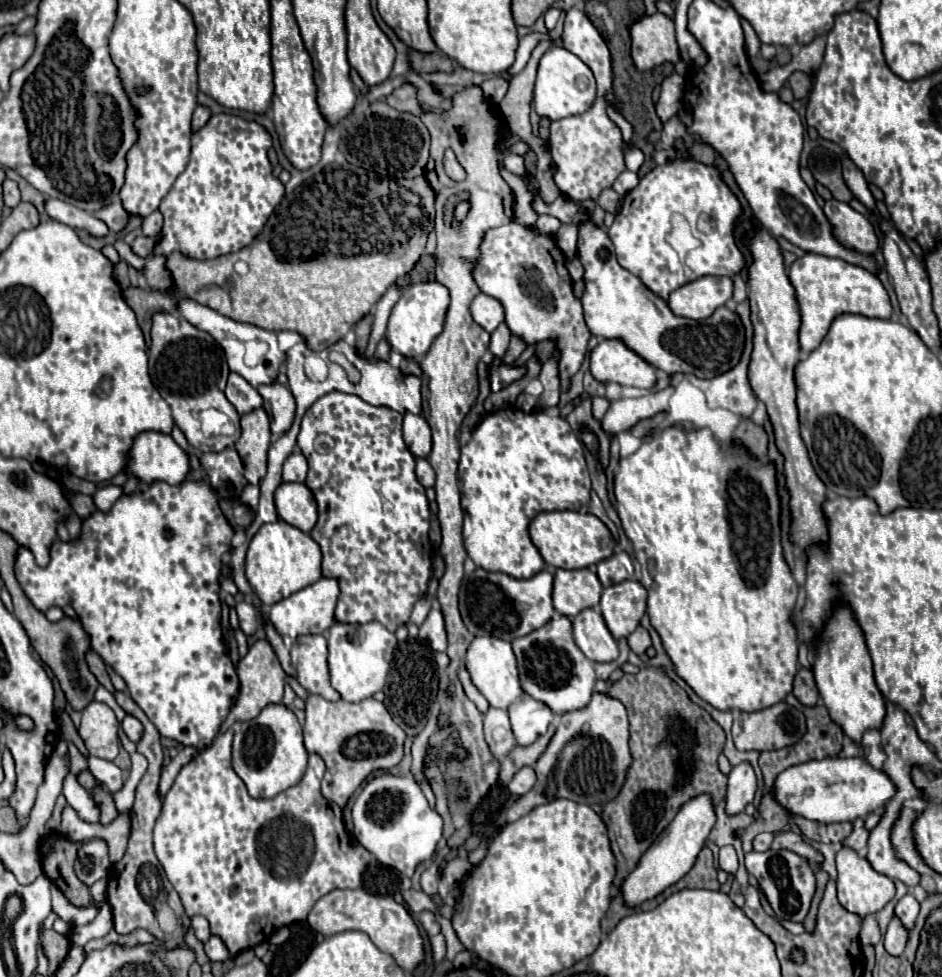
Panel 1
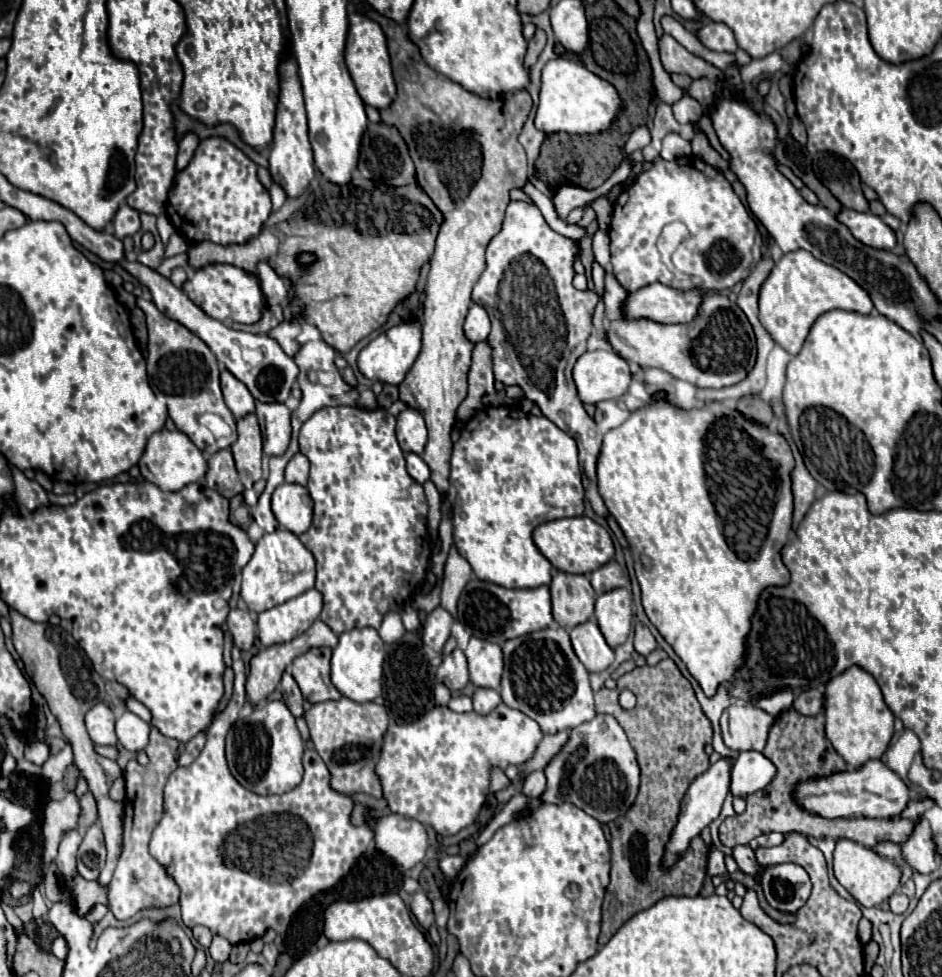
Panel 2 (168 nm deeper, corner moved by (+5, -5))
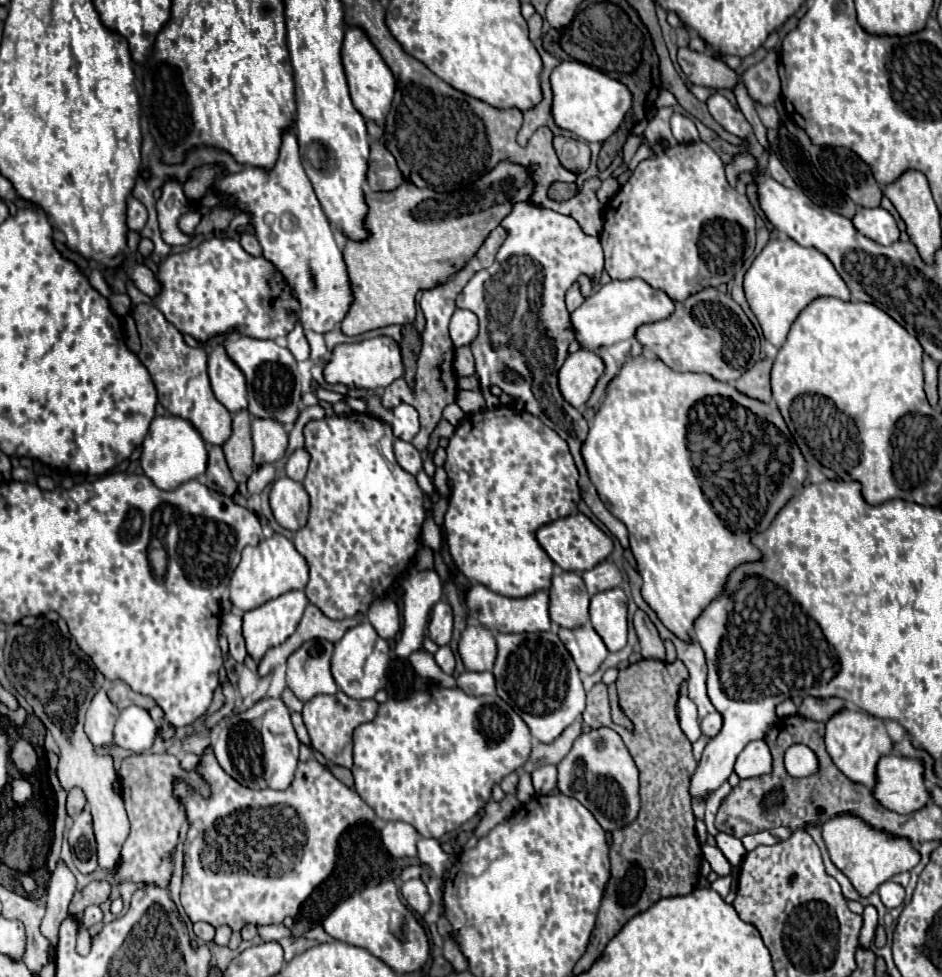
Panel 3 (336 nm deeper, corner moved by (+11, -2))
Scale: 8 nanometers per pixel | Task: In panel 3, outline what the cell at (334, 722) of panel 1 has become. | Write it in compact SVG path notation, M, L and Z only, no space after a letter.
M337 692L333 696L315 696L303 706L303 722L307 726L307 732L311 736L311 744L317 752L323 754L323 758L329 764L353 766L353 730L365 722L371 722L377 714L379 704L375 700L355 700L349 698L343 692Z

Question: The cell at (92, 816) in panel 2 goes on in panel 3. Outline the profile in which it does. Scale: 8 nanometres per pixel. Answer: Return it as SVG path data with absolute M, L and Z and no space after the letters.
M74 788L69 791L69 796L67 796L66 801L66 810L71 818L75 818L75 816L83 810L85 804L85 794L80 788Z

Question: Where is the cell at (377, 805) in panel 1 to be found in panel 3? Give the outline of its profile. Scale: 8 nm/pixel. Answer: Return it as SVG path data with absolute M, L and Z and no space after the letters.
M389 822L385 828L380 831L383 845L391 856L395 858L407 858L407 856L417 856L417 830L411 824L401 822L401 826L393 826Z

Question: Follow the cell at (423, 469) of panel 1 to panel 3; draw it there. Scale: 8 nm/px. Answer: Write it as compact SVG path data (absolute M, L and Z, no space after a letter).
M395 440L395 458L399 462L399 466L403 470L407 470L409 474L417 474L421 468L423 468L423 460L421 460L421 454L419 450L409 444L409 442L403 442L403 440Z

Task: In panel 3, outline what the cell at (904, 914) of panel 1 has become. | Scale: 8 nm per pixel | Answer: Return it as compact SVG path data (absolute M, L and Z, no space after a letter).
M883 882L879 886L879 896L881 896L881 902L887 906L887 908L897 908L903 904L905 900L905 890L903 886L895 884L895 882Z

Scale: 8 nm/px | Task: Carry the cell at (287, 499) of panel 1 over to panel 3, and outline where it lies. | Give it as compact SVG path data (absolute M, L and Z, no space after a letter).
M287 476L279 478L271 486L269 502L271 502L275 520L283 528L295 532L305 526L307 516L309 516L309 494L305 492L303 484L293 482Z

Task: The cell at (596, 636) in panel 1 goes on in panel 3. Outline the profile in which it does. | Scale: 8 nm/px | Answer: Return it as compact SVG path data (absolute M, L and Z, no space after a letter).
M591 624L579 628L559 628L559 638L573 656L579 672L585 674L593 674L609 654L609 650L605 648L599 634L591 628Z

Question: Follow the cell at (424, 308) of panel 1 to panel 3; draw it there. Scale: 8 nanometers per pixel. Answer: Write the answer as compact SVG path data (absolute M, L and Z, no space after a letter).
M379 336L373 340L363 340L355 344L341 344L333 350L329 364L325 366L325 380L335 384L341 382L349 388L365 388L365 390L375 390L375 388L387 388L391 382L403 376L403 360L401 360L401 348L393 338Z

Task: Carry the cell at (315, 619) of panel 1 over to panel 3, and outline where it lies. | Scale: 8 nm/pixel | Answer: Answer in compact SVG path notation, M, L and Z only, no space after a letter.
M291 590L281 594L275 600L265 602L263 606L245 612L243 616L243 634L245 634L245 642L247 642L247 652L249 656L253 656L253 660L261 660L261 656L271 648L271 646L279 646L281 642L285 642L297 628L297 624L301 622L301 616L305 612L305 606L309 604L307 596L303 590Z

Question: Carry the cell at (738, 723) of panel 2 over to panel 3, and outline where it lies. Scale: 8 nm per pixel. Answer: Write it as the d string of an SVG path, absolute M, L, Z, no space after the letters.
M711 712L701 720L701 730L703 734L707 734L709 738L717 736L721 732L721 714L719 712Z

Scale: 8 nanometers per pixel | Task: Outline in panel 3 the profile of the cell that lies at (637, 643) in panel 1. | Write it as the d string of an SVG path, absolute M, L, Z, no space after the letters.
M637 610L633 616L633 626L639 638L639 646L641 646L641 656L643 658L657 658L657 660L665 660L665 646L663 640L659 638L655 626L651 624L651 620Z

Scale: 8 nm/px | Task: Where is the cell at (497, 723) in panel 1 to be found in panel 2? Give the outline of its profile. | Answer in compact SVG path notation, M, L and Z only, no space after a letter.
M477 687L473 693L473 709L477 713L489 713L499 703L501 703L501 697L499 697L499 691L495 691L495 689Z

